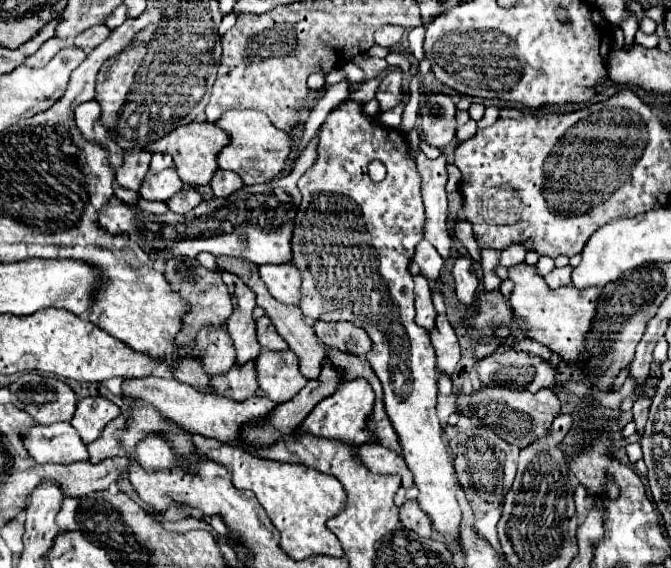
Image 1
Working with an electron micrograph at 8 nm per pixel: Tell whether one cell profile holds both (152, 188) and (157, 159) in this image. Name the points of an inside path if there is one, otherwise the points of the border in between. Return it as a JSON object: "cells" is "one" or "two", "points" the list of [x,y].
{"cells":"two","points":[[149,171],[153,172],[154,174],[159,174],[164,170],[175,169]]}

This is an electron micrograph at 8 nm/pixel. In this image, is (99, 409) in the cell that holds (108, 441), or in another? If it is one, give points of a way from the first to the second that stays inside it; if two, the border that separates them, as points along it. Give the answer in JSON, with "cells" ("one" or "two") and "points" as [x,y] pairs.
{"cells":"two","points":[[87,445],[97,440],[106,429],[106,426],[121,414]]}

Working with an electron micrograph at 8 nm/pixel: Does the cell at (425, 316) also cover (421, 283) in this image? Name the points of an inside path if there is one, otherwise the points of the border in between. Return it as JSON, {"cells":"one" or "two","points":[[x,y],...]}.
{"cells":"one","points":[[424,300]]}

